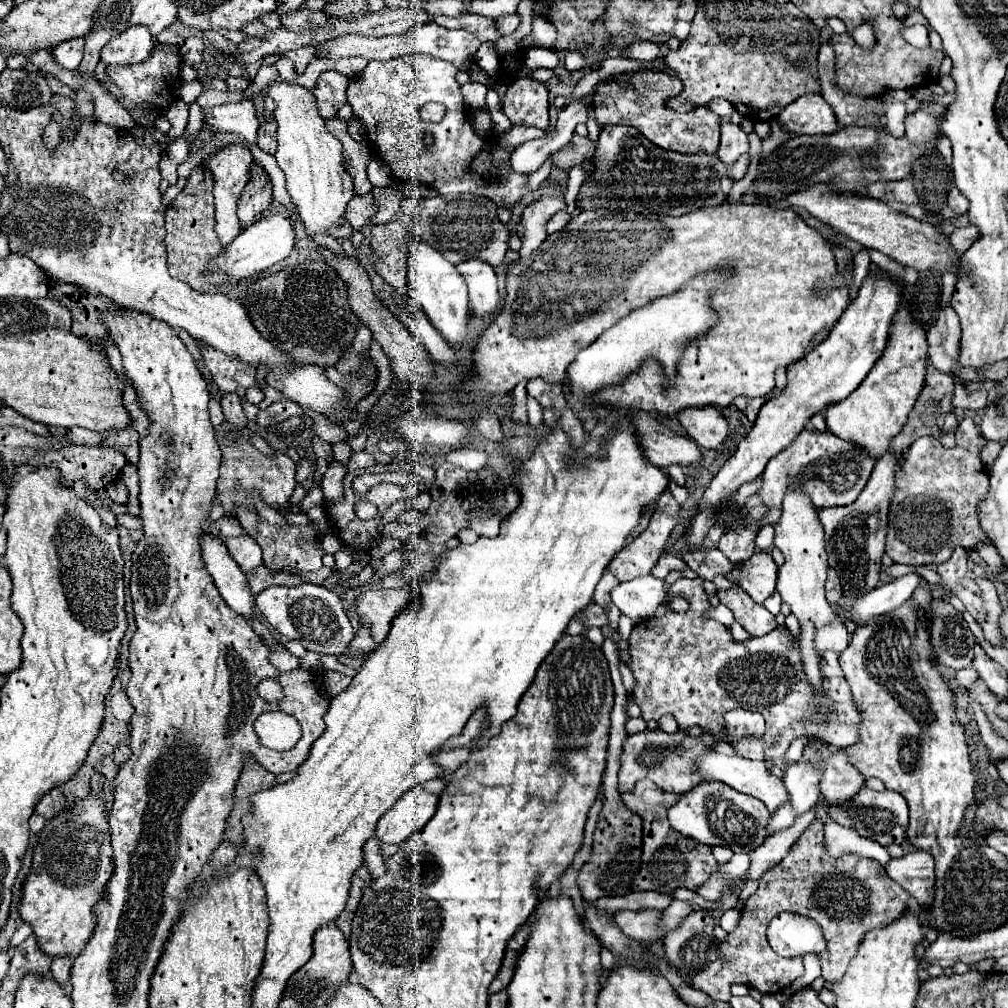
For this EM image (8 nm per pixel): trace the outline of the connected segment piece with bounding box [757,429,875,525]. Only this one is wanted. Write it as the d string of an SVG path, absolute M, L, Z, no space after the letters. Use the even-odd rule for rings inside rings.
M803 429L799 437L785 451L775 455L763 471L763 487L757 493L769 507L763 525L775 525L779 521L781 499L791 487L807 493L817 509L853 503L867 485L873 467L875 459L871 459L871 455L863 451L863 447L855 447L855 443L847 443L837 435L831 435L831 431Z

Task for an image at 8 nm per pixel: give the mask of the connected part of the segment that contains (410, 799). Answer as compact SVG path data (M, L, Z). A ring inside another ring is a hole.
M419 787L401 795L401 799L381 815L375 837L381 843L403 843L419 833L437 811L439 795Z

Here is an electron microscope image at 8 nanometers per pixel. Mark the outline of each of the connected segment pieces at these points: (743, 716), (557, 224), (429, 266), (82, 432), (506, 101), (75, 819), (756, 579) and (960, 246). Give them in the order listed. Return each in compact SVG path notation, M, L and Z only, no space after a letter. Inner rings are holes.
M735 709L725 713L725 733L727 733L727 743L729 741L739 741L743 737L761 737L765 729L765 719L759 713L745 711L745 709Z
M559 211L557 215L553 215L551 219L549 219L549 223L547 223L547 235L551 235L551 233L555 233L555 231L561 231L567 223L569 223L569 213L567 211Z
M417 235L409 241L409 259L407 260L407 288L408 304L427 313L433 327L443 335L443 339L453 347L459 349L463 337L467 335L467 321L469 321L469 301L467 301L467 285L465 279L457 273L455 265L447 263L439 251L431 245L423 243Z
M75 427L69 433L71 433L71 439L73 439L75 445L95 445L95 443L99 443L99 433L95 433L95 431Z
M531 77L515 79L502 101L503 113L514 125L534 126L543 131L549 128L549 92L541 81Z
M87 797L83 801L77 801L71 809L63 811L59 817L47 821L45 829L39 835L39 843L33 851L33 865L25 879L23 897L19 905L21 919L33 927L37 945L45 955L77 957L83 951L95 929L93 905L101 901L105 893L105 885L111 879L111 873L113 873L113 847L111 847L111 833L109 833L103 799Z
M759 551L747 563L737 563L725 577L745 589L755 603L763 603L775 591L777 565L769 553Z
M971 225L955 229L951 233L951 245L957 251L957 255L963 255L967 251L967 247L971 243L975 243L975 239L979 239L979 231L975 231L975 227L971 227Z

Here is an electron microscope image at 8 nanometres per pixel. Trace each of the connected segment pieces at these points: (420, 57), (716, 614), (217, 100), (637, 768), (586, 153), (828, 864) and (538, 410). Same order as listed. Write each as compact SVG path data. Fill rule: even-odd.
M409 53L387 61L369 61L363 77L351 77L347 103L365 123L369 141L377 149L377 155L391 167L393 177L427 183L439 195L475 193L493 199L497 205L513 207L529 193L527 175L511 171L511 151L501 149L495 137L479 137L473 131L461 87L455 81L457 71L455 65L423 53ZM431 101L447 107L447 115L441 123L427 123L419 115L421 107ZM423 135L433 137L433 153L425 153ZM493 163L499 163L499 177L491 167Z
M719 605L719 607L713 607L713 609L707 609L707 611L703 613L703 617L707 617L707 619L715 619L715 621L727 625L727 627L733 623L733 613L731 613L725 605Z
M203 91L197 97L197 103L207 109L207 107L215 107L215 105L227 105L227 103L235 103L241 99L241 93L223 93L223 91Z
M641 731L627 737L627 743L623 743L623 755L621 755L621 769L619 769L619 793L633 791L635 783L649 777L653 783L657 783L663 791L669 793L687 793L691 791L703 777L699 771L695 771L695 759L703 755L703 751L713 751L713 745L725 741L715 739L713 735L703 733L701 737L691 737L683 731L677 733L665 733L665 731Z
M575 135L567 147L563 147L563 149L551 153L549 159L553 161L555 167L569 171L571 167L583 163L585 159L591 159L593 153L595 153L595 143L589 141L587 137Z
M813 821L799 841L789 849L777 867L771 867L761 879L759 889L751 895L743 907L739 925L727 935L725 941L719 941L719 957L709 963L707 969L697 973L691 981L691 987L707 993L711 999L729 1001L731 985L743 983L751 989L765 993L781 993L795 979L803 975L803 959L783 959L767 943L765 929L773 915L783 911L793 911L815 919L823 927L827 941L827 951L821 953L821 969L825 981L839 981L849 961L855 957L859 943L871 929L887 927L903 911L909 909L907 891L889 879L879 863L859 855L843 855L833 859L823 847L823 825Z
M527 395L527 415L528 423L531 427L540 427L543 425L542 407L530 395Z

